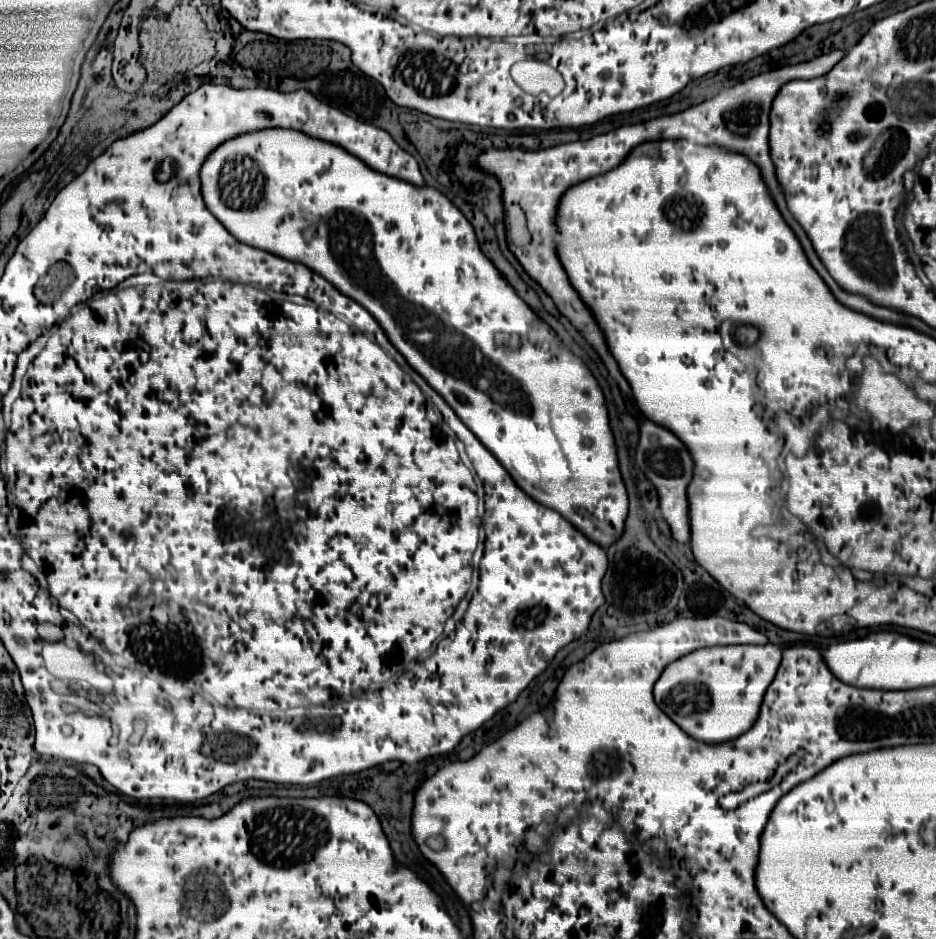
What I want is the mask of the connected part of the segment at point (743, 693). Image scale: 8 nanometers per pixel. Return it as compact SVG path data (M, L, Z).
M728 645L698 649L670 663L654 685L658 707L690 737L722 743L746 733L760 711L764 691L782 661L778 645Z

